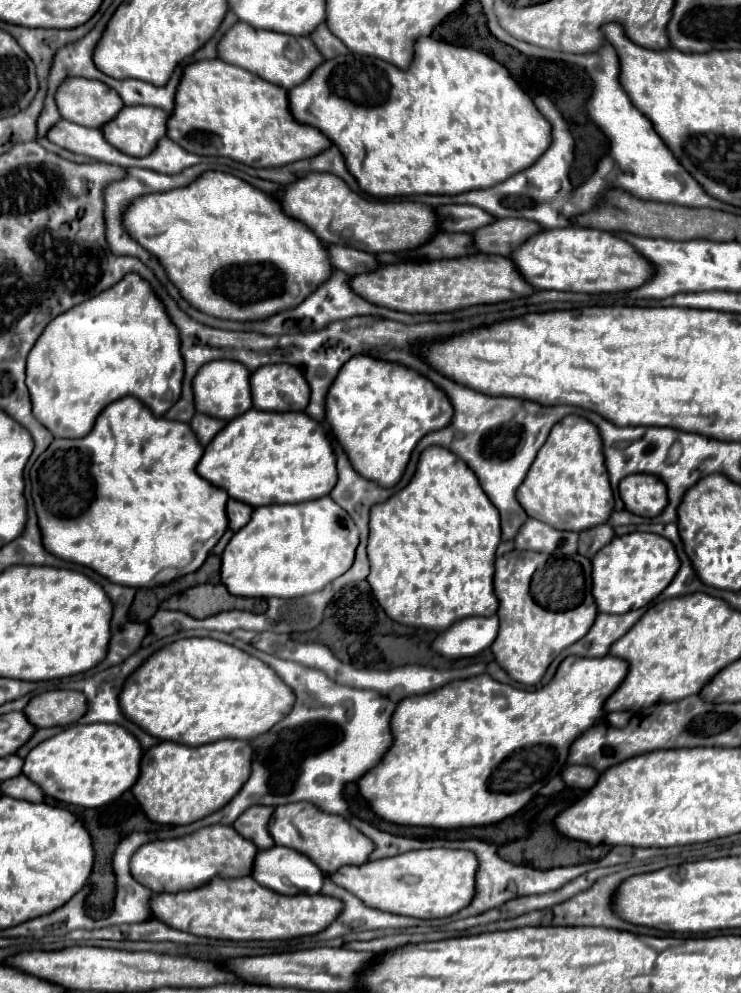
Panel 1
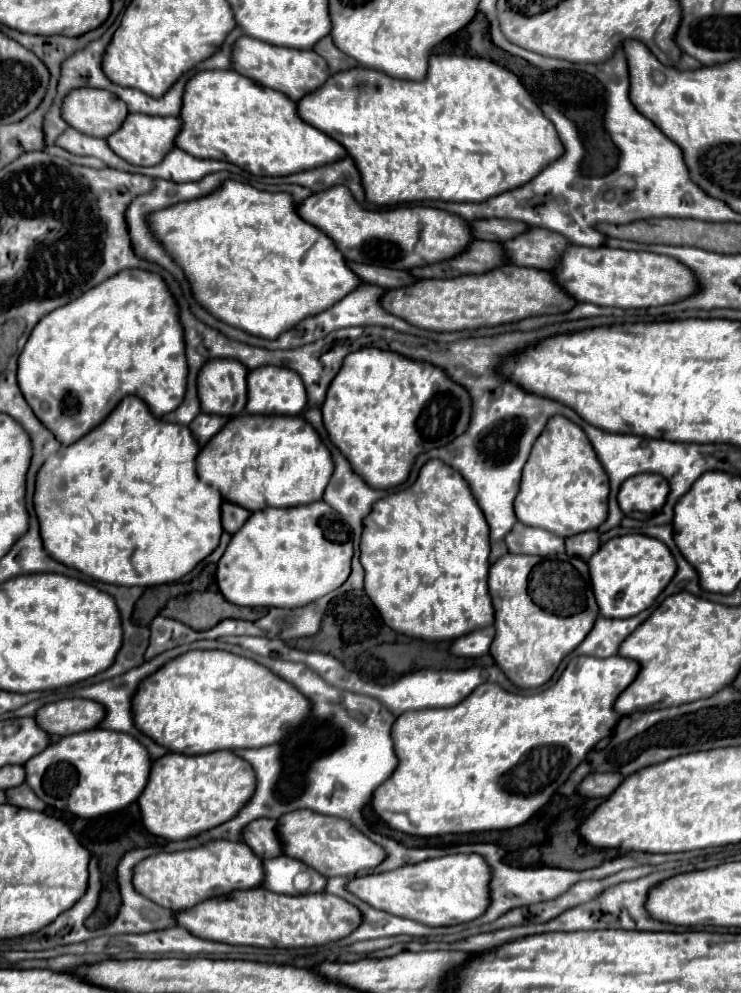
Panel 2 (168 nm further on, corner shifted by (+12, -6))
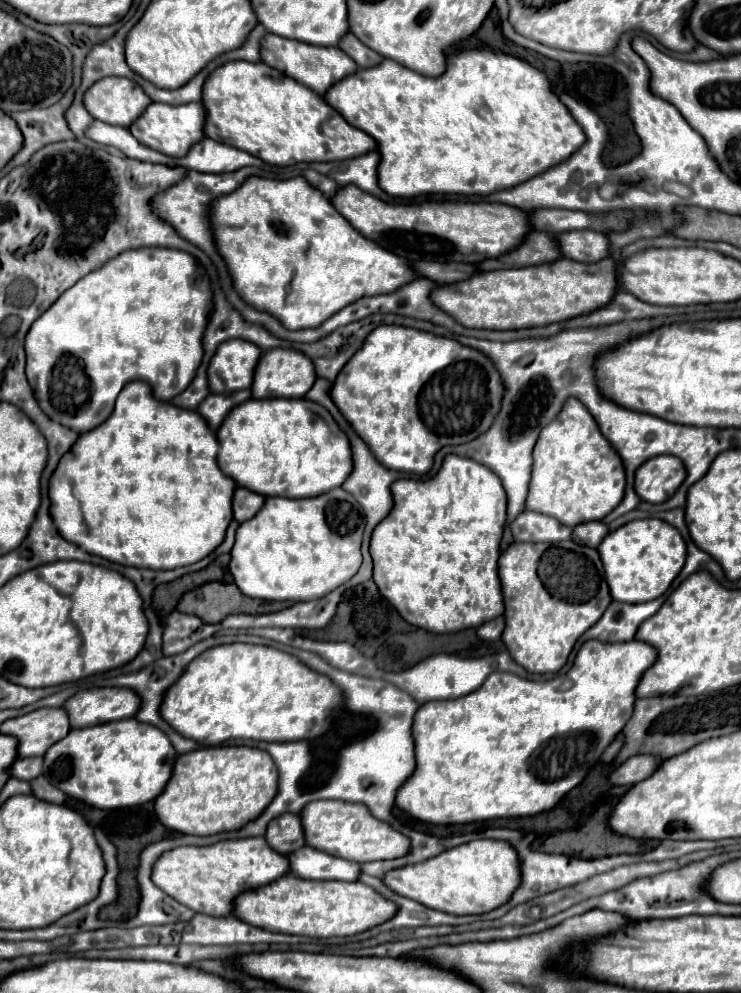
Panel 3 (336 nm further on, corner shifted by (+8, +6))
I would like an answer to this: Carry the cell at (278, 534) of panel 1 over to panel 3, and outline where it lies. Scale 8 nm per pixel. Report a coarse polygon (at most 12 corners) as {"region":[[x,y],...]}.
{"region":[[342,488],[268,498],[230,574],[250,598],[322,598],[358,572]]}

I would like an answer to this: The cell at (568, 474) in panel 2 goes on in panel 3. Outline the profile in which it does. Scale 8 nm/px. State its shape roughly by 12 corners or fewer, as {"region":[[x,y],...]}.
{"region":[[568,398],[540,432],[526,508],[578,526],[624,498],[626,470]]}

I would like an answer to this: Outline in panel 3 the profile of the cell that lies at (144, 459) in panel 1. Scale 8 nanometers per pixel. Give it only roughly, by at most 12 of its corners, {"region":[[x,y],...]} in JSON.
{"region":[[128,382],[50,480],[68,542],[172,570],[238,484],[196,410]]}

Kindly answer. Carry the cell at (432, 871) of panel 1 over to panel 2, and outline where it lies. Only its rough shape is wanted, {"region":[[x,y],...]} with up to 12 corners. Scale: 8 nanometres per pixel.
{"region":[[452,854],[356,876],[348,892],[426,926],[478,918],[488,864]]}

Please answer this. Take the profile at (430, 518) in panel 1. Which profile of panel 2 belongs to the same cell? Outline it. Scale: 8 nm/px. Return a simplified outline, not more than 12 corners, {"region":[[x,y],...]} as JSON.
{"region":[[428,460],[364,518],[386,626],[450,640],[494,622],[488,524]]}

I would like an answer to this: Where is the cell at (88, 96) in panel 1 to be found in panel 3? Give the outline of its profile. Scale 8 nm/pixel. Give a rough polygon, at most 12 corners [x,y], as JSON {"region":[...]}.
{"region":[[128,78],[98,80],[84,96],[96,120],[130,126],[150,104]]}

